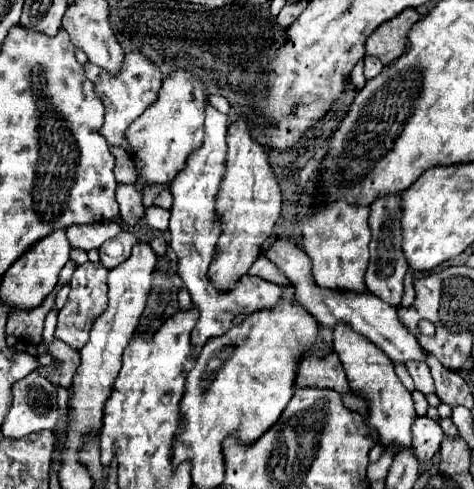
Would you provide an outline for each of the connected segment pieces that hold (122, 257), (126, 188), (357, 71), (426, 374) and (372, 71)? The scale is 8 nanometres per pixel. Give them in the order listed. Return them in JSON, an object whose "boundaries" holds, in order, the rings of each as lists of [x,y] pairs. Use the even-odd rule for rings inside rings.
{"boundaries":[[[[122,232],[121,236],[102,244],[99,248],[99,262],[108,270],[115,268],[119,262],[124,262],[129,258],[129,254],[131,254],[136,243],[137,238],[133,232]]],[[[117,184],[117,202],[125,224],[133,226],[143,216],[143,202],[139,184]]],[[[359,60],[359,62],[353,66],[353,70],[351,70],[351,82],[353,82],[353,86],[357,86],[357,88],[363,88],[363,86],[365,86],[367,78],[363,76],[363,60]]],[[[407,362],[407,370],[409,370],[409,374],[411,374],[411,378],[413,378],[419,392],[423,392],[423,394],[435,392],[433,378],[431,378],[429,366],[425,362]]],[[[365,56],[365,76],[367,78],[375,78],[381,72],[381,68],[383,68],[383,64],[381,64],[379,58]]]]}

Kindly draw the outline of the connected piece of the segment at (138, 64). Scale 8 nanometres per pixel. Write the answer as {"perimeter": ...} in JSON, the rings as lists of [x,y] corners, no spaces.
{"perimeter":[[[133,50],[133,52],[125,54],[123,70],[119,70],[119,74],[107,74],[107,70],[99,70],[99,66],[95,66],[91,62],[87,62],[83,68],[85,68],[85,76],[95,86],[97,98],[105,106],[105,122],[103,122],[101,134],[109,136],[109,144],[131,150],[131,146],[125,138],[125,130],[155,100],[155,96],[161,88],[161,70],[159,70],[159,66],[153,60],[147,60],[139,50]]]}

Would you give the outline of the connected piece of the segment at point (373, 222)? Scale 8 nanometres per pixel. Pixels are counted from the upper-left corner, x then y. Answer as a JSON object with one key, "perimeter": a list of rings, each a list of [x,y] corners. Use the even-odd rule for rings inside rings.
{"perimeter":[[[387,194],[379,196],[371,204],[371,216],[369,216],[369,226],[373,232],[369,250],[371,250],[371,260],[367,268],[367,290],[371,294],[377,294],[391,306],[401,306],[401,296],[403,296],[403,276],[407,272],[407,260],[403,258],[403,230],[401,230],[401,218],[403,218],[403,206],[401,206],[401,194]]]}

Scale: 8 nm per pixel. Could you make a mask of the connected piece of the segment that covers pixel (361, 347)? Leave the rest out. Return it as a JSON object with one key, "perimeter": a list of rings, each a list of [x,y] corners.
{"perimeter":[[[343,324],[335,326],[335,330],[333,330],[333,348],[339,354],[345,374],[349,378],[349,386],[355,392],[359,392],[363,396],[363,382],[369,382],[365,388],[365,396],[369,398],[369,404],[371,404],[367,424],[379,432],[379,442],[385,446],[391,442],[397,442],[399,446],[409,446],[411,444],[411,426],[413,426],[417,414],[413,408],[411,392],[401,384],[401,380],[393,372],[393,362],[373,342],[369,342],[367,338],[349,330],[349,326],[343,326]]]}

